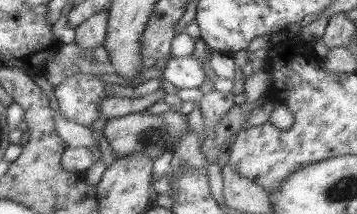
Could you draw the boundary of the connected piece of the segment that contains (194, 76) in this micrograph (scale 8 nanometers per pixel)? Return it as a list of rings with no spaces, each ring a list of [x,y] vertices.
[[[192,56],[188,57],[171,57],[162,74],[161,79],[170,82],[174,88],[199,88],[206,82],[206,75],[203,67],[206,62],[196,61]]]

